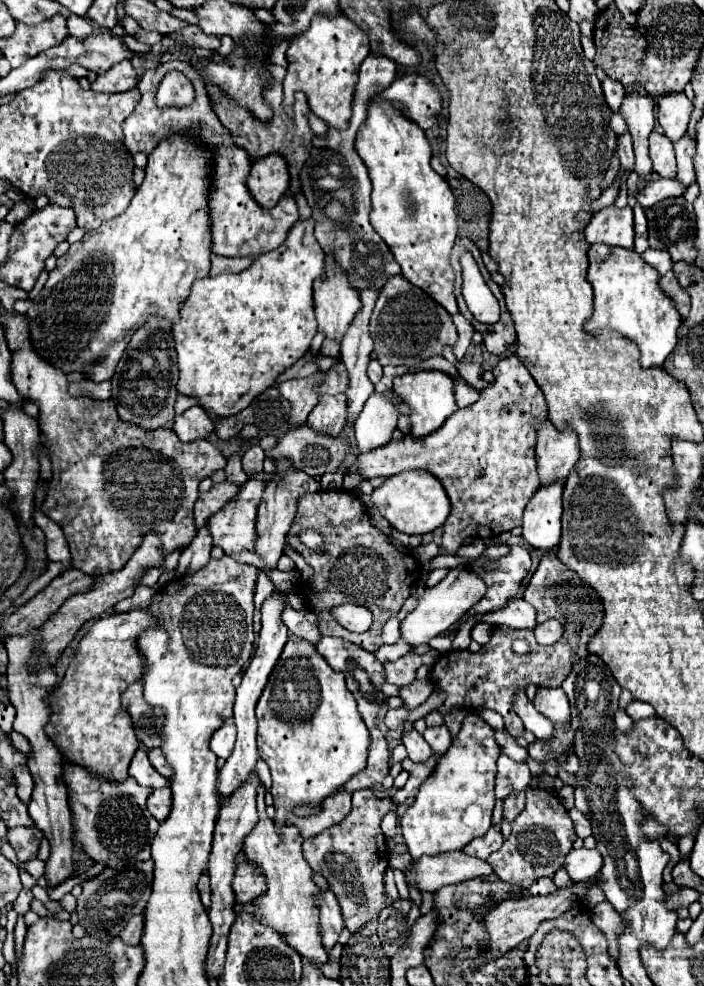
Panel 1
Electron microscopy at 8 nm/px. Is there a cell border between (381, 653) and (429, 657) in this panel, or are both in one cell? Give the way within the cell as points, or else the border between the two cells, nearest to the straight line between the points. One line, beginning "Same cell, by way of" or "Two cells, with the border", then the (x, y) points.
Two cells, with the border (383, 663), (386, 663), (387, 661), (396, 661), (398, 660), (398, 658), (401, 658), (402, 656), (405, 656), (406, 654), (409, 654), (412, 651)

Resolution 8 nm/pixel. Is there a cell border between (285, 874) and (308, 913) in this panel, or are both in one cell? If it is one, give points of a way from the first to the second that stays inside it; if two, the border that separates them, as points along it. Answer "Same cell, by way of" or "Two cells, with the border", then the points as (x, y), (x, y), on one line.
Same cell, by way of (290, 897)

